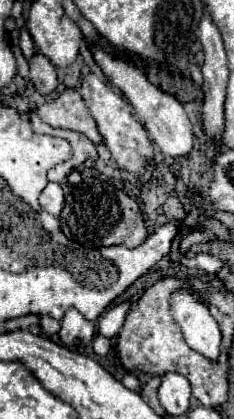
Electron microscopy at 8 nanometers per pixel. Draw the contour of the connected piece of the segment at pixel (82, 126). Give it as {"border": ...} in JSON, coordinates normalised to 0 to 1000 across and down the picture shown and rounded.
{"border":[[[274,215],[274,224],[205,248],[179,248],[154,258],[154,272],[231,305],[291,305],[350,315],[393,334],[402,344],[427,344],[436,329],[419,320],[410,291],[385,277],[359,239],[325,215]]]}

